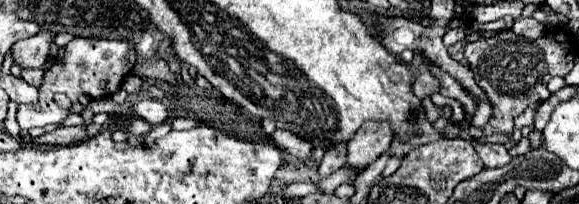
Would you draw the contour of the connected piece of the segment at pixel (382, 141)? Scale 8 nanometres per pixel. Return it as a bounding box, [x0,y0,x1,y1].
[348,122,392,170]

